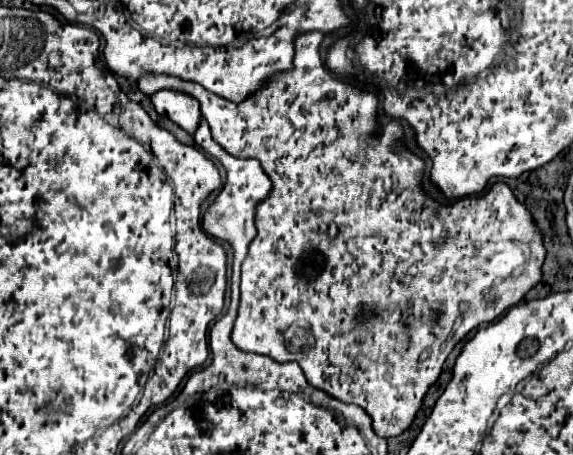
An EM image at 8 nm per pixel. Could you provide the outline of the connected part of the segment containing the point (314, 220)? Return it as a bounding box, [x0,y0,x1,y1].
[139,32,547,438]

